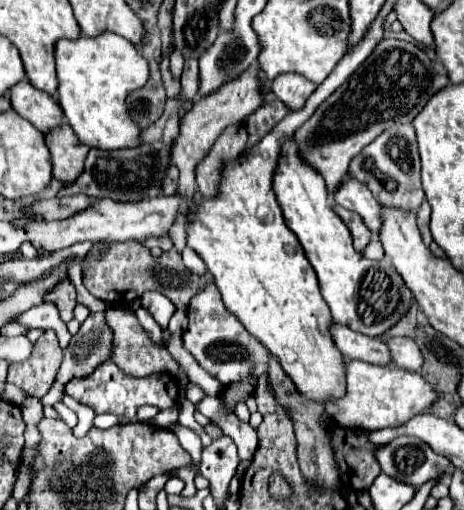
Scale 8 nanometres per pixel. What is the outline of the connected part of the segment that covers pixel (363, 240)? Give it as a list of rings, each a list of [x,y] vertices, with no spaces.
[[[334,205],[334,211],[340,215],[340,219],[346,223],[346,227],[350,229],[352,237],[354,237],[354,249],[356,251],[364,251],[364,247],[370,243],[372,239],[372,233],[370,229],[362,223],[362,219],[358,219],[358,215],[354,215],[352,211],[346,211],[338,205]]]

